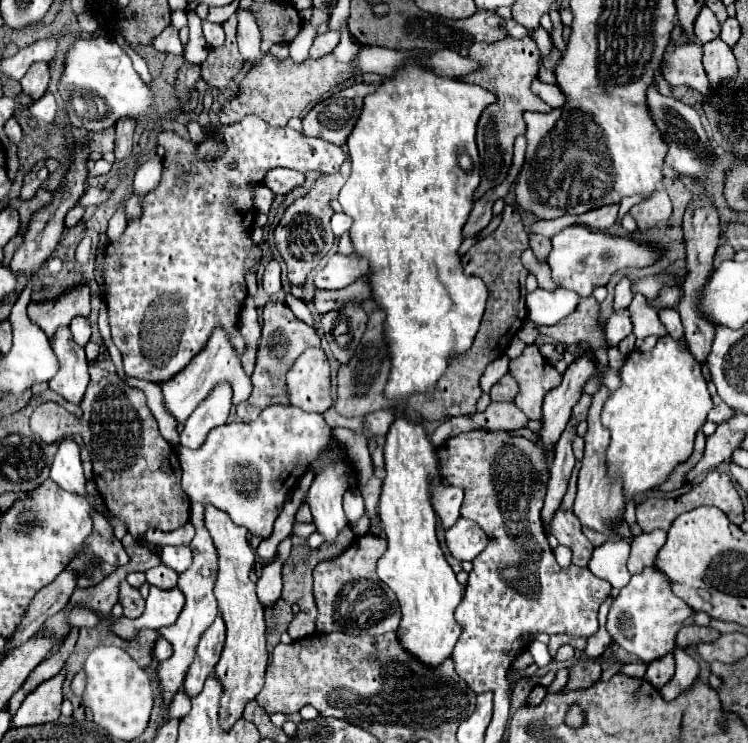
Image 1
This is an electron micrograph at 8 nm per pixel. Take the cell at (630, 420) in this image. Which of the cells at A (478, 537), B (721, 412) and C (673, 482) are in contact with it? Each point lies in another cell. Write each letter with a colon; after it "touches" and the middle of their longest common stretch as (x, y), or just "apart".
A: apart
B: touches (711, 399)
C: touches (682, 461)

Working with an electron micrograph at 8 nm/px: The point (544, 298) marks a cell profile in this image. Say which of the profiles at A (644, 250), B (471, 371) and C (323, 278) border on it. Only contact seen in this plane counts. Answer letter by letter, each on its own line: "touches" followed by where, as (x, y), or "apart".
A: touches (569, 289)
B: touches (526, 306)
C: apart

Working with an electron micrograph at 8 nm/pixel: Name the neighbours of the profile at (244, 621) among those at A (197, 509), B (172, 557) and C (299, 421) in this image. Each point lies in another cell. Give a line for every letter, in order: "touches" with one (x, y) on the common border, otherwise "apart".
A: touches (217, 559)
B: apart
C: touches (229, 517)

